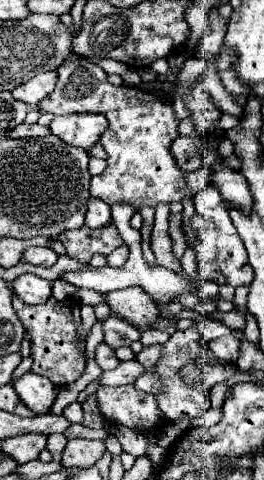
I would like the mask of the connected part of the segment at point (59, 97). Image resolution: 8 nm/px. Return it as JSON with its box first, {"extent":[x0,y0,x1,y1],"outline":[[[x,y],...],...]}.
{"extent":[37,56,187,210],"outline":[[[73,56],[69,58],[73,62],[61,64],[57,68],[57,86],[55,90],[37,104],[41,112],[49,114],[71,114],[71,112],[99,112],[107,118],[109,126],[103,132],[103,148],[107,152],[107,168],[103,174],[91,178],[91,196],[105,200],[109,206],[115,204],[131,204],[135,210],[143,206],[157,206],[157,204],[173,204],[173,202],[183,202],[187,198],[187,182],[185,182],[185,172],[179,168],[171,154],[171,144],[179,136],[177,126],[179,120],[171,108],[171,102],[163,100],[159,94],[145,92],[141,88],[133,86],[113,86],[107,82],[107,74],[103,68],[97,64],[89,62],[87,58]]]}

